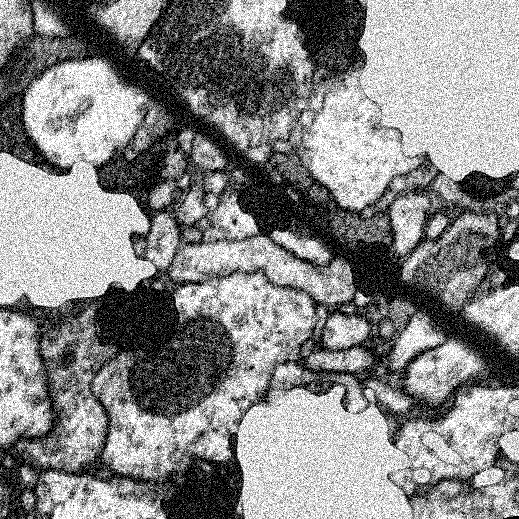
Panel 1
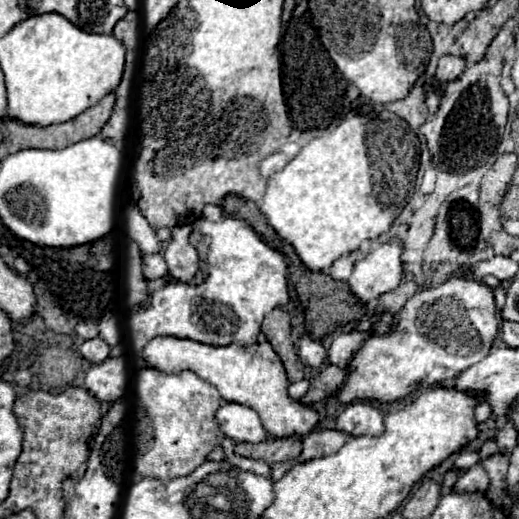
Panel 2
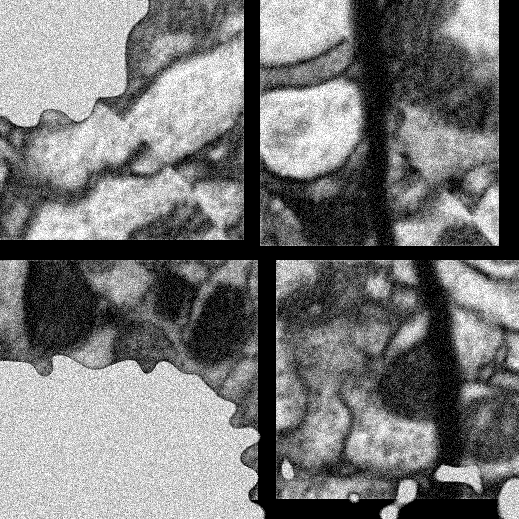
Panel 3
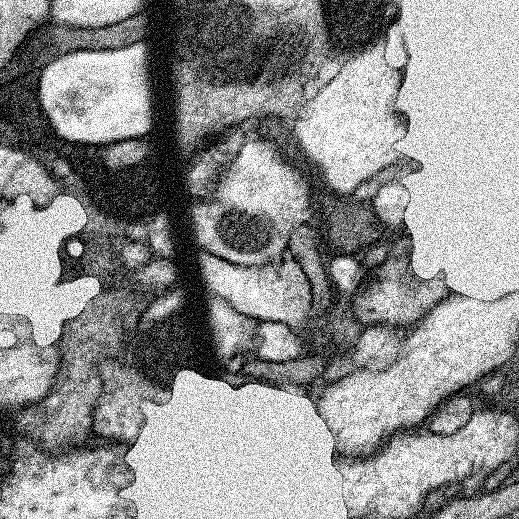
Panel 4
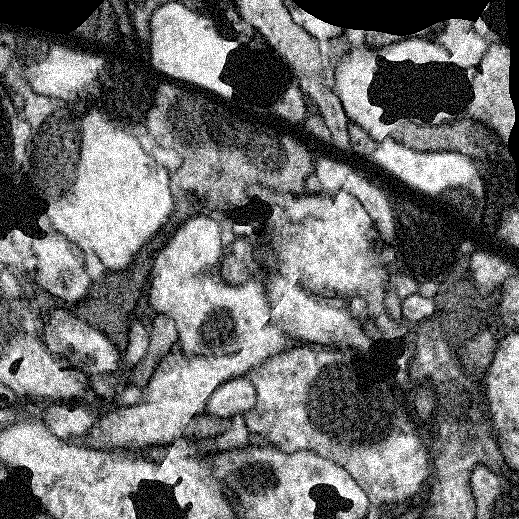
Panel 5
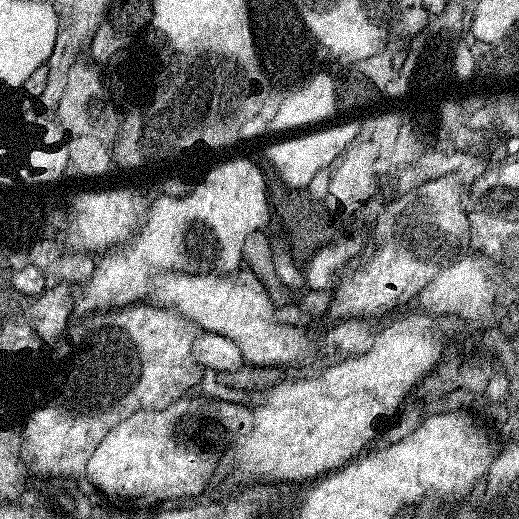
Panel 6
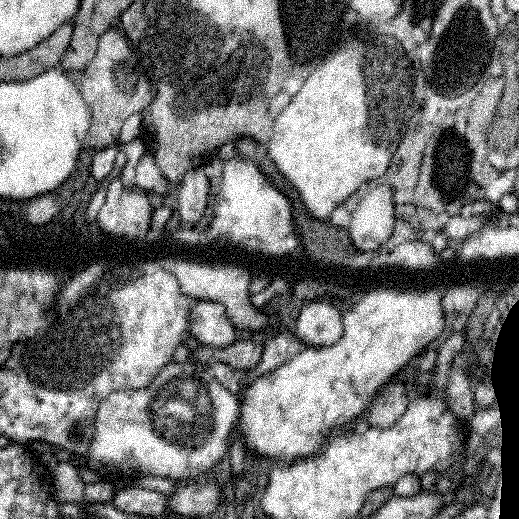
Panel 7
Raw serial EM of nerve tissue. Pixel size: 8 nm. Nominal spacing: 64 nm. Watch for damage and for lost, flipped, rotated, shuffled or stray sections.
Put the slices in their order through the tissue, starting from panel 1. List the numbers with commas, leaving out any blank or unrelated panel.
1, 3, 4, 7, 2, 6, 5

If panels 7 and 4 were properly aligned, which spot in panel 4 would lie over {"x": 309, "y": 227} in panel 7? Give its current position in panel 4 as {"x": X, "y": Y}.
{"x": 331, "y": 199}

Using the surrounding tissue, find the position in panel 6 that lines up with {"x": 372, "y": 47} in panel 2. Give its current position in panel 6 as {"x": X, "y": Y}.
{"x": 337, "y": 3}

